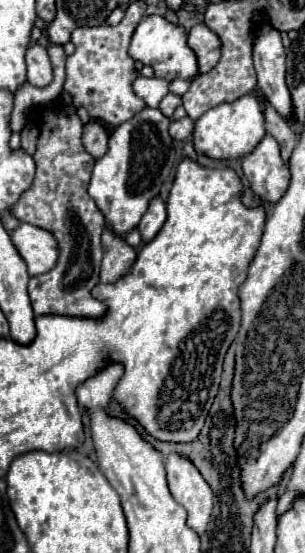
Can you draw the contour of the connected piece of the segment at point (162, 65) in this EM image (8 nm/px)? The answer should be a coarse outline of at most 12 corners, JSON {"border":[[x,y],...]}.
{"border":[[145,16],[129,56],[157,78],[195,78],[187,32],[163,16]]}

